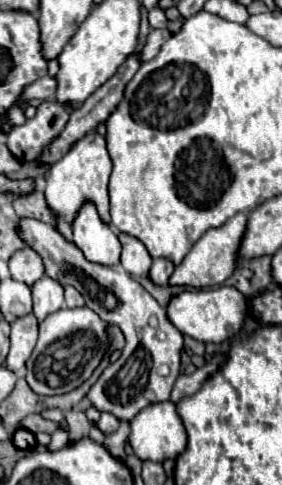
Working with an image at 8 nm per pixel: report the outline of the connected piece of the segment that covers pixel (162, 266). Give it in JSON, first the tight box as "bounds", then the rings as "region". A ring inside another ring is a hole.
{"bounds":[149,257,175,285],"region":[[[161,257],[161,259],[155,259],[155,261],[153,261],[153,267],[151,267],[151,271],[149,271],[149,277],[153,279],[153,283],[157,283],[157,285],[165,285],[165,283],[169,281],[173,269],[175,269],[173,261]]]}

